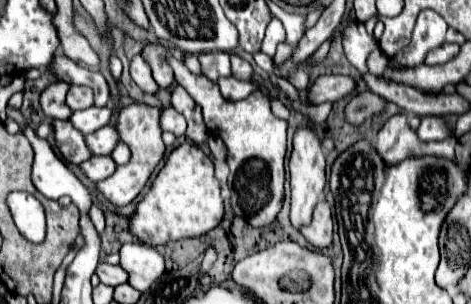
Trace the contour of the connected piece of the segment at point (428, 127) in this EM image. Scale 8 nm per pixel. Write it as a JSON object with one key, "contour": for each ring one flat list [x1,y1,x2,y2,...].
{"contour":[[422,117,418,127,418,137,422,141,442,141,452,135,452,129,438,117]]}

